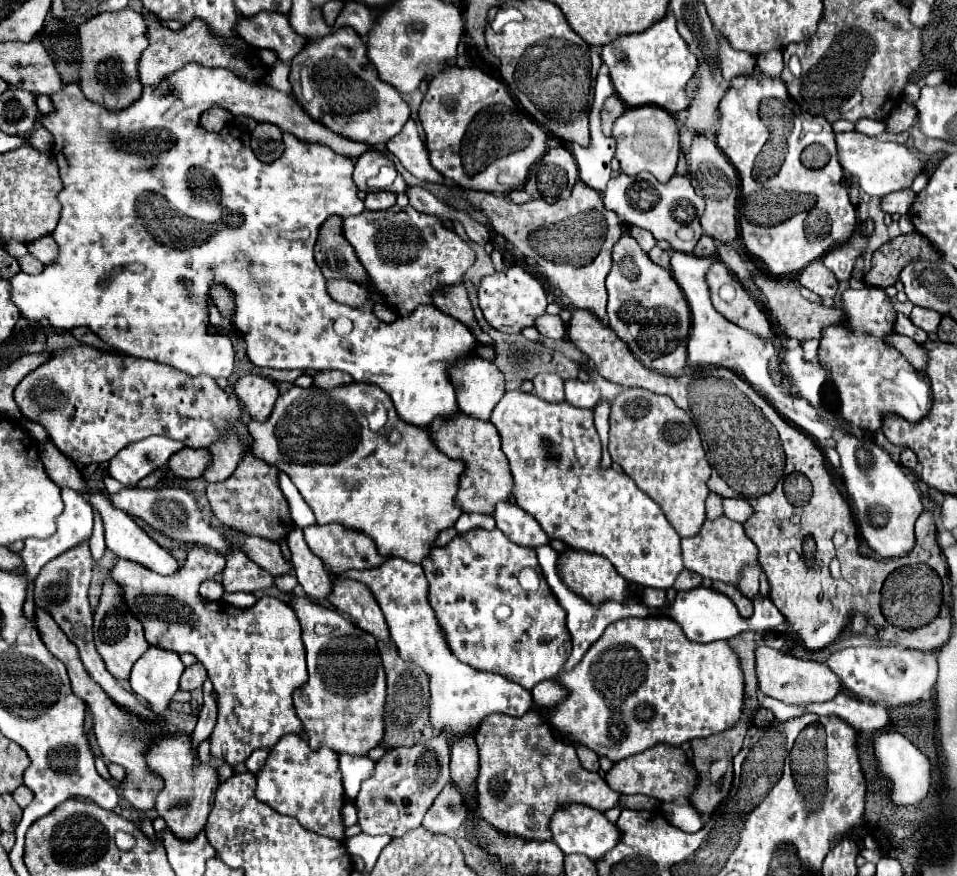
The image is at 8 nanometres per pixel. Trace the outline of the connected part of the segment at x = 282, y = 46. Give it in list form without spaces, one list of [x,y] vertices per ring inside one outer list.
[[[259,13],[249,19],[241,17],[235,25],[235,31],[249,45],[273,51],[283,63],[291,61],[307,43],[291,29],[287,15],[279,13]]]

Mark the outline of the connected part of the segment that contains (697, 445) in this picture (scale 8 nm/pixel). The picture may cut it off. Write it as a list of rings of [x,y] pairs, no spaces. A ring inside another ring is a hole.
[[[623,389],[613,401],[609,423],[611,459],[663,509],[681,537],[695,535],[705,521],[711,465],[707,463],[699,431],[691,417],[667,395],[655,395],[645,389]]]

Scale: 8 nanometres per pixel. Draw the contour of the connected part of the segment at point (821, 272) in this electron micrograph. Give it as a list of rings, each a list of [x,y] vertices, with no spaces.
[[[817,259],[813,263],[809,263],[801,273],[799,273],[799,283],[803,287],[807,287],[809,291],[817,293],[823,301],[831,303],[831,299],[837,293],[837,279],[833,277],[833,273]]]

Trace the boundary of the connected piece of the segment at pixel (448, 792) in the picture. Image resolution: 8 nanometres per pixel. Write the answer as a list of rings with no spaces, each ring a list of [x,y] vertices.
[[[447,783],[441,795],[433,801],[429,813],[423,819],[423,829],[429,833],[445,833],[453,835],[467,819],[467,809],[463,807],[463,799],[453,783]]]

